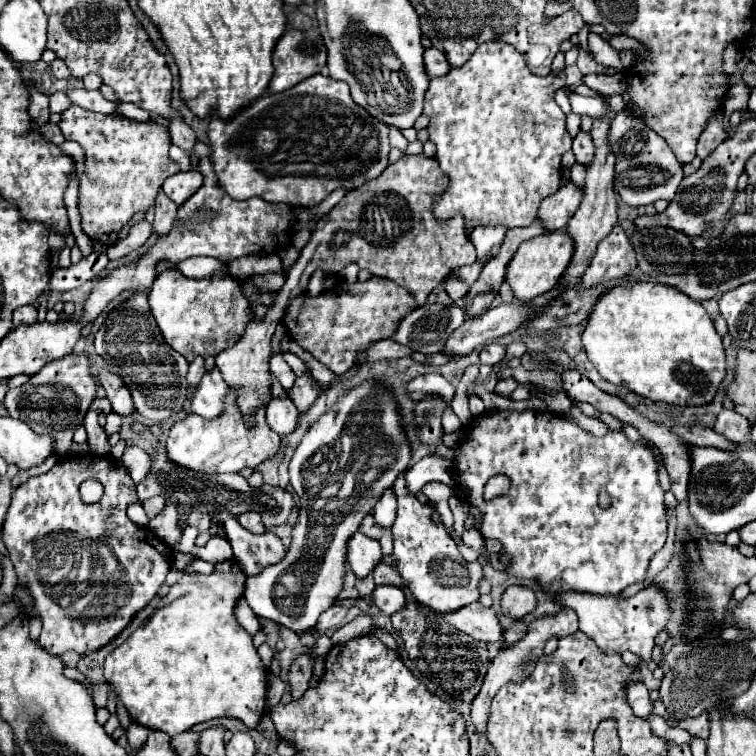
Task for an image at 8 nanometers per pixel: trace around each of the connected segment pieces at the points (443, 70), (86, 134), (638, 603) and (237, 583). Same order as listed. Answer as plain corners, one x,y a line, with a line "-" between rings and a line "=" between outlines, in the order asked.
426,49
424,53
424,65
426,65
426,71
430,77
442,77
450,71
450,63
446,61
446,55
438,49
=
72,105
62,113
60,131
84,149
86,169
78,193
82,231
106,247
114,245
110,237
116,237
136,213
146,213
152,207
162,183
180,171
178,163
168,157
170,135
164,125
138,123
122,115
98,115
=
646,587
638,591
634,597
602,597
602,595
582,595
582,591
570,591
570,595
564,595
562,605
574,609
580,617
580,629
596,641
596,645
604,653
624,653
632,651
638,655
644,663
650,661
650,653
654,649
654,637
664,631
670,609
666,593
656,587
=
232,557
232,559
226,559
222,563
216,563
214,565
214,571
210,575
204,575
204,585
202,581
198,583
198,593
188,593
180,599
176,599
174,603
170,603
170,607
162,607
160,613
152,615
142,627
138,627
120,647
116,647
104,661
104,677
106,681
118,691
118,697
120,701
124,703
126,711
130,713
132,721
138,723
138,725
144,725
148,729
158,729
158,731
164,731
168,733
170,737
172,735
178,735
182,731
188,731
190,727
198,725
198,723
204,723
204,721
210,721
210,719
218,719
218,717
234,717
238,721
242,721
248,729
256,729
258,727
258,721
262,719
264,711
266,711
266,689
268,689
268,673
266,673
266,667
258,655
258,649
252,641
252,635
238,623
236,619
236,603
238,599
242,597
242,589
244,589
244,583
246,583
246,573
242,573
242,567
240,563

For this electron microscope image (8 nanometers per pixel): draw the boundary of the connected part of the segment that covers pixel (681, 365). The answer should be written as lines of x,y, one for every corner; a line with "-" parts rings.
634,283
606,291
586,321
582,343
586,347
588,359
606,381
622,385
650,401
662,401
680,407
702,407
712,403
720,383
726,377
722,337
716,333
714,323
702,303
690,299
676,287
662,283

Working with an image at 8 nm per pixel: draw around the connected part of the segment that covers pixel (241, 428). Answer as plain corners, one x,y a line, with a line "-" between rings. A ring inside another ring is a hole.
228,391
222,417
208,420
198,415
188,415
170,429
168,435
170,461
200,473
238,473
242,467
256,467
258,463
272,459
274,455
278,455
280,437
278,433
270,431
264,413
266,407
258,409
256,425
246,427
244,417
236,405
236,395
234,391

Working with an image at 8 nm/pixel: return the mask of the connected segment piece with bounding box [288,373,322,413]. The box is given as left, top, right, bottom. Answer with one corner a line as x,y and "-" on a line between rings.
308,373
308,375
300,375
294,383
294,387
288,391
290,399
294,401
294,405
298,407
300,413
308,411
310,405
320,397
322,393
322,387
314,387
314,377

